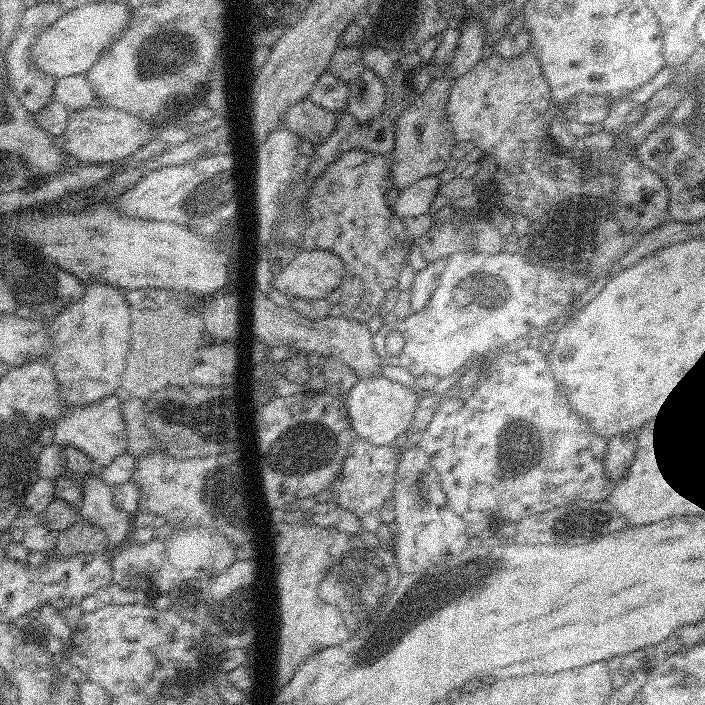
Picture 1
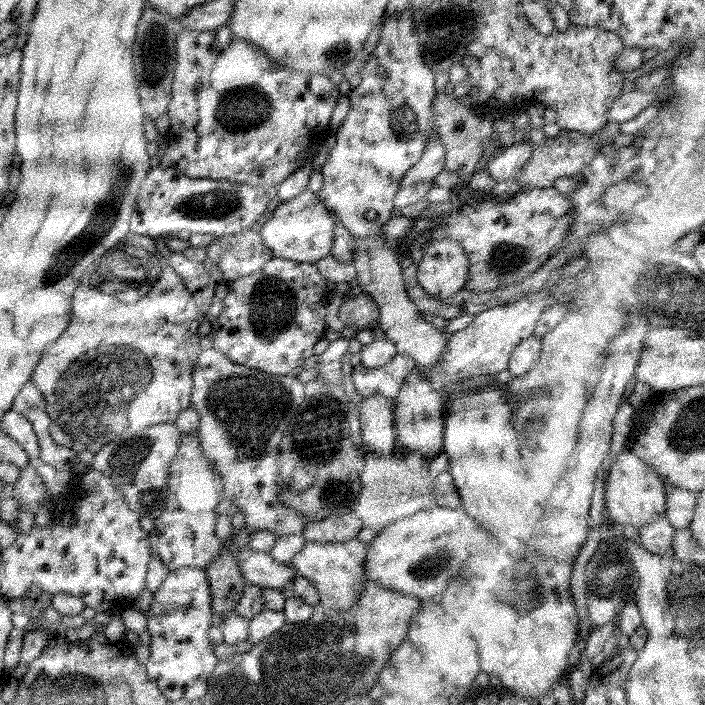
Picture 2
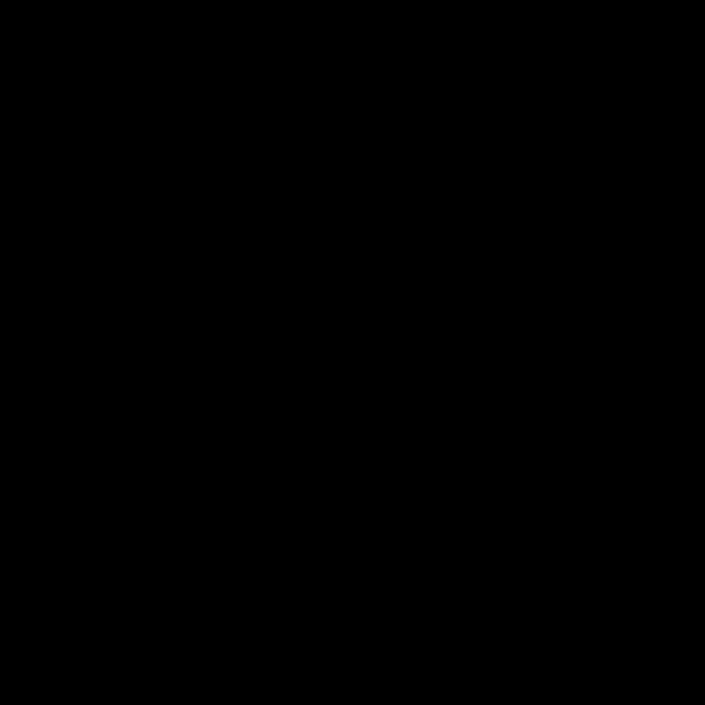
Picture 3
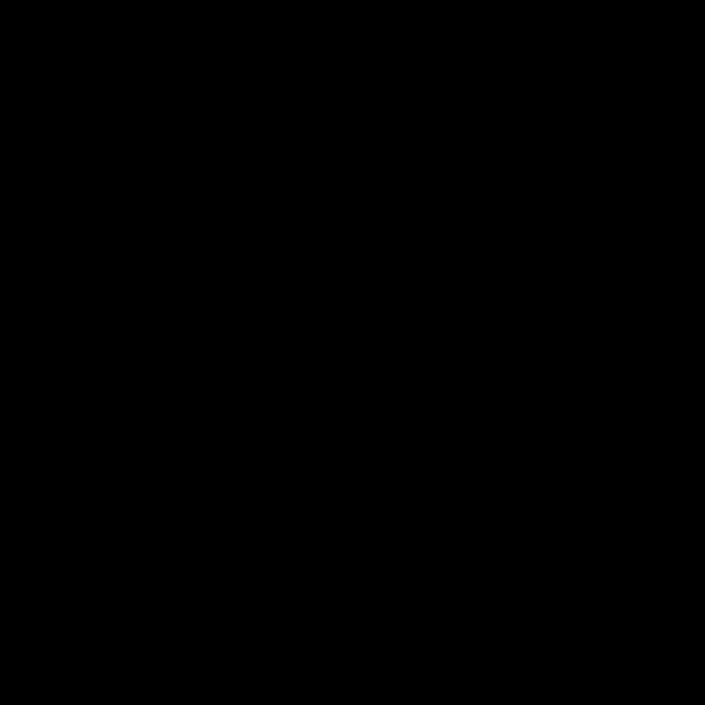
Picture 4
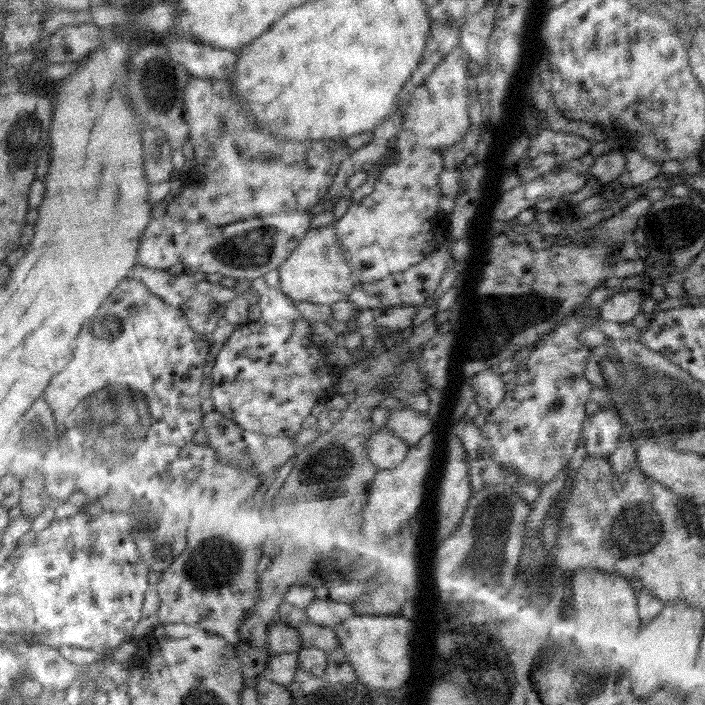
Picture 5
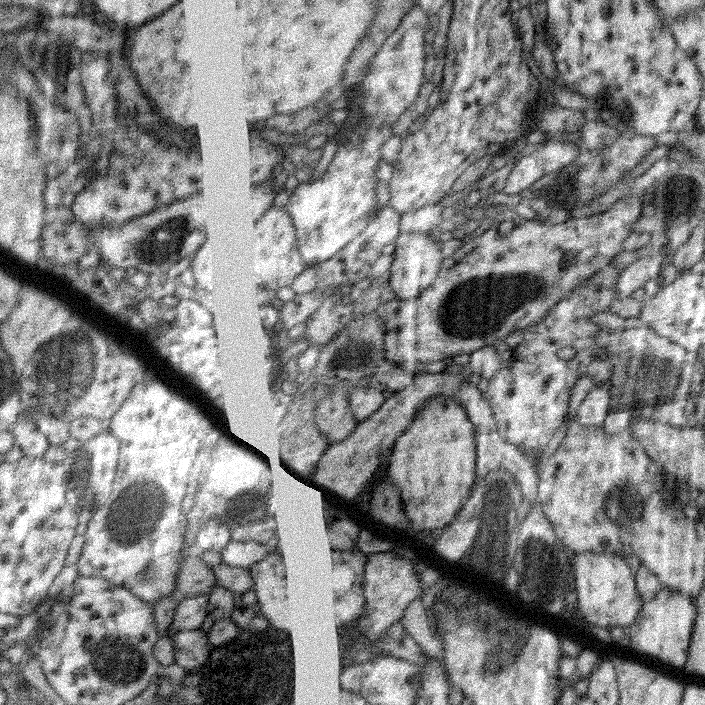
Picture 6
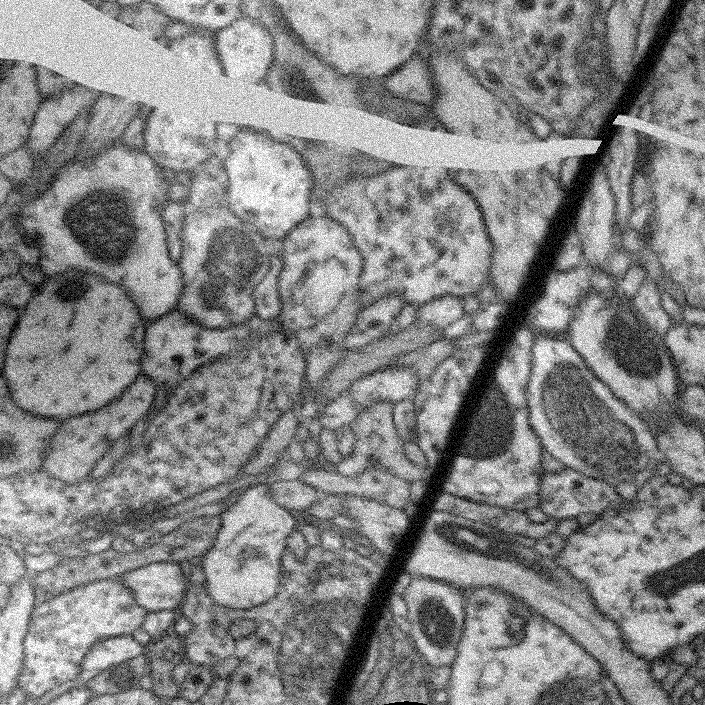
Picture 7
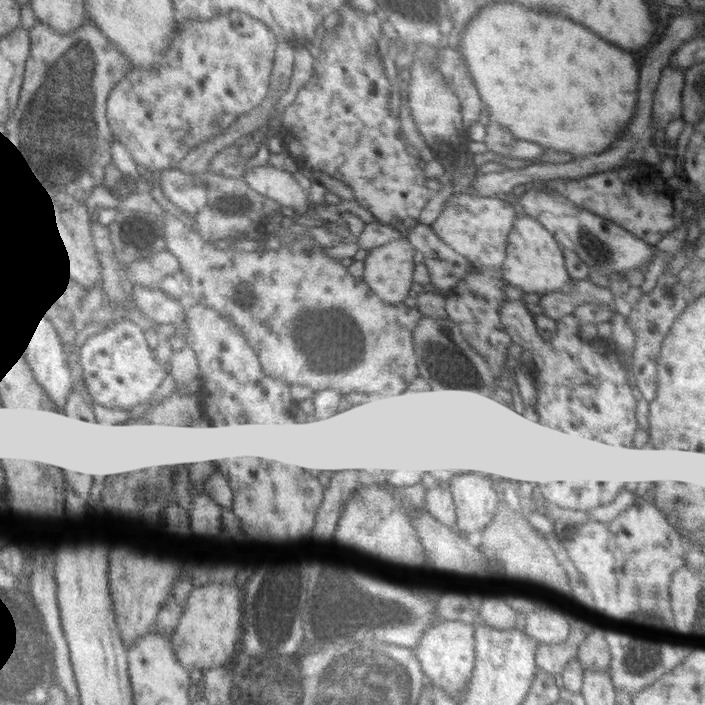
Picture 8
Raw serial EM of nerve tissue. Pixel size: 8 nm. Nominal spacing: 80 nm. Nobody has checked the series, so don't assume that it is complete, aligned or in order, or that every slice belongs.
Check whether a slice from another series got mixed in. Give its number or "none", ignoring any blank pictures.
7

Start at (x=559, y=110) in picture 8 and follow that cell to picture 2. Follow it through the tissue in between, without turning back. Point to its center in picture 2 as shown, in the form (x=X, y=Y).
(x=312, y=2)

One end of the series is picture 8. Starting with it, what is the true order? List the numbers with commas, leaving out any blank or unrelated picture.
8, 6, 5, 2, 1

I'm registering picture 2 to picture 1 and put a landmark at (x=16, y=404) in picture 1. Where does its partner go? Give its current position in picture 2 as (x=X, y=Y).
(x=364, y=634)

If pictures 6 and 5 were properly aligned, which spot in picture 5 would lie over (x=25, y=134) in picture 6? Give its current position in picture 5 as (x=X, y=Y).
(x=119, y=149)

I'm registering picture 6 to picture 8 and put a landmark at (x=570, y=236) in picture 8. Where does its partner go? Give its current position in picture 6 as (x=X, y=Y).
(x=193, y=228)

